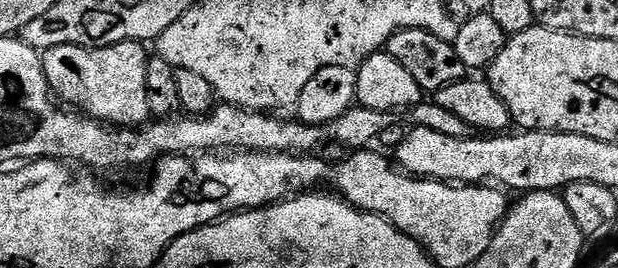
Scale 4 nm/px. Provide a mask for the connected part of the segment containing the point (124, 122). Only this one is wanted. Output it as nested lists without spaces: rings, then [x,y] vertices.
[[[120,42],[114,46],[56,46],[44,51],[45,75],[49,89],[62,103],[84,112],[88,117],[118,128],[141,128],[150,121],[147,104],[147,64],[150,55],[145,54],[142,43]]]

